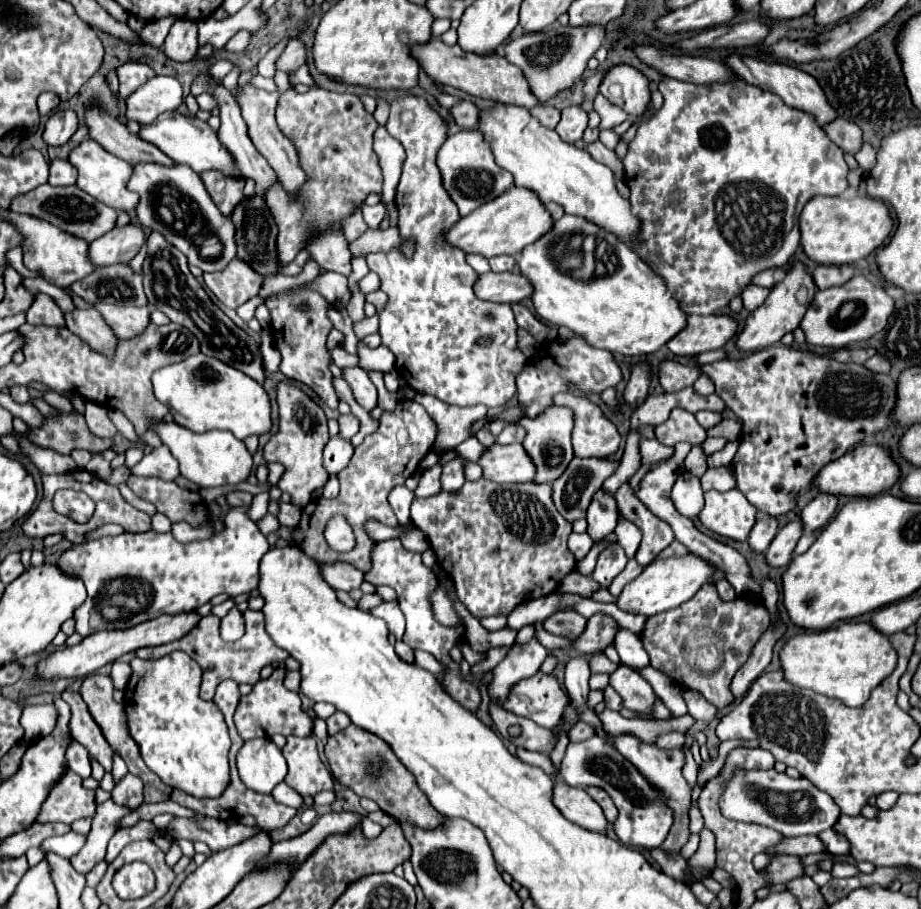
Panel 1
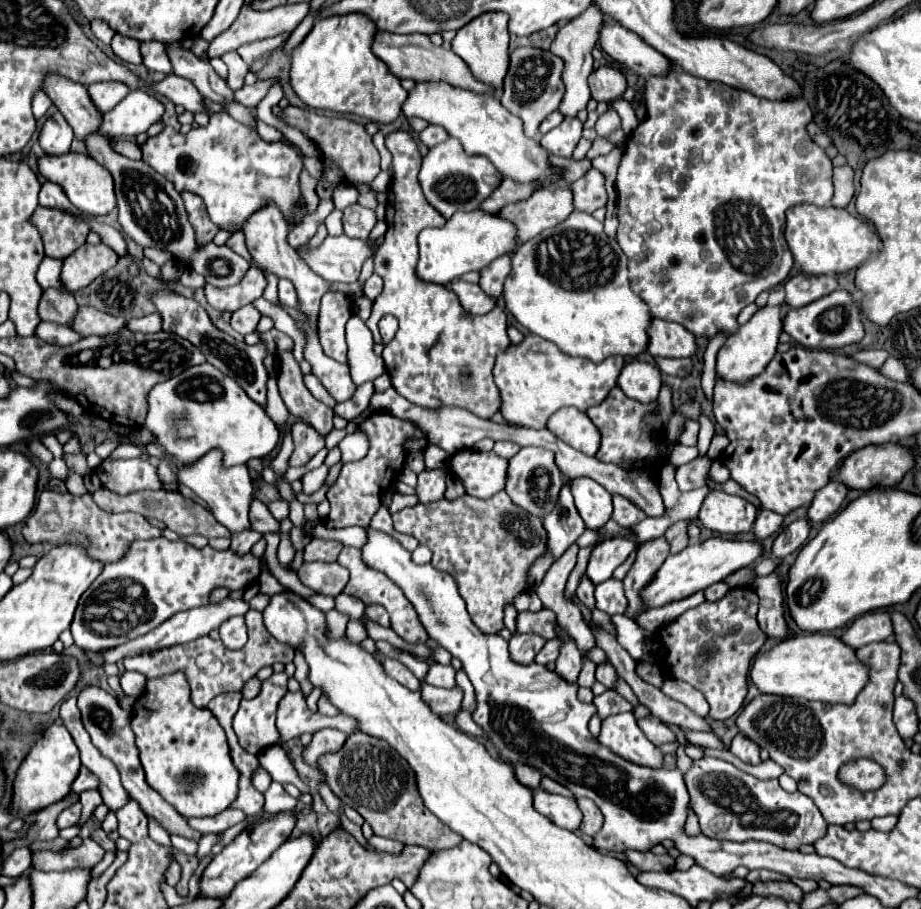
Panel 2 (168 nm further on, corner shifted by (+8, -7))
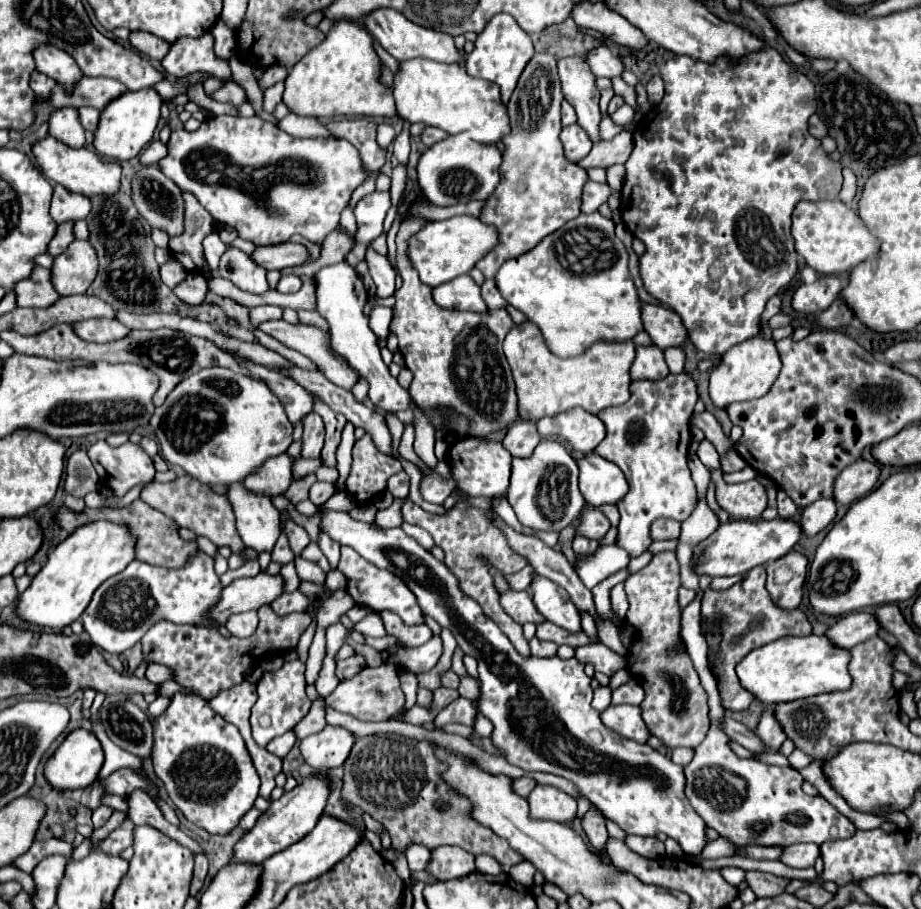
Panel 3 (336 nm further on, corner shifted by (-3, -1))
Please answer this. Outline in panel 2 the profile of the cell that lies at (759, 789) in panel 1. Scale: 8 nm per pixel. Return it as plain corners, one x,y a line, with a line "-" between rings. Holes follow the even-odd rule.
701,758
693,762
693,768
685,774
685,784
691,796
691,804
695,814
699,816
699,824
705,836
719,838
719,840
763,840
771,842
775,846
787,848
787,850
799,850
803,844
815,844
823,832
827,832
827,822
823,820
819,808
815,808
815,802
801,794
801,792
785,792
777,780
757,780
755,776
749,776
747,772
735,768
731,762
719,760
719,758

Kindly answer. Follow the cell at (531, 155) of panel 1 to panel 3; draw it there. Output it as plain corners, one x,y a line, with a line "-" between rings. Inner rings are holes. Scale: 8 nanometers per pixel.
424,58
400,62
398,72
394,74
394,100
402,120
410,124
422,122
446,130
448,134
470,132
472,140
480,144
496,144
502,134
510,130
510,120
506,106
502,106
498,86
472,78
460,64
440,64

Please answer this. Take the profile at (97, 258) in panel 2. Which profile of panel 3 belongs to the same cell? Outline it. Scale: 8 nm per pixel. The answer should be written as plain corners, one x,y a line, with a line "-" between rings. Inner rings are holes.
74,240
66,252
54,258
52,286
60,296
84,294
96,278
98,260
88,240

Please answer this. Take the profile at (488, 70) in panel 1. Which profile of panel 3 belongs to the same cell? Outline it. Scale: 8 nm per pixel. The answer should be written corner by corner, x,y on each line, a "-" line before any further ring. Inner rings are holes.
378,8
366,14
366,18
362,18
364,26
368,28
368,32
378,40
378,44
392,54
398,62
410,60
410,58
428,58
428,60
438,60
438,62
446,62
446,64
462,64
464,56
458,54
456,46
454,46
454,38
436,32
436,30
428,30
422,28
414,22
410,22
402,12
398,10
390,10
390,8

